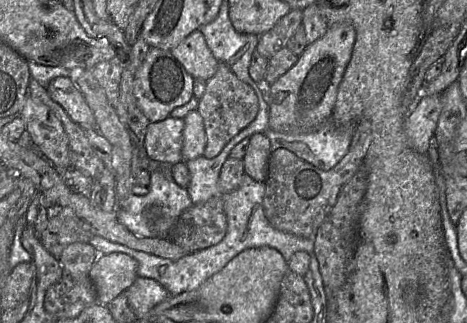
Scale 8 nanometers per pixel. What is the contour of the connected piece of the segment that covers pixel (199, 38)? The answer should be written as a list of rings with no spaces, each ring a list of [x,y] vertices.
[[[199,29],[187,35],[170,51],[194,79],[207,81],[218,68],[219,62]]]

